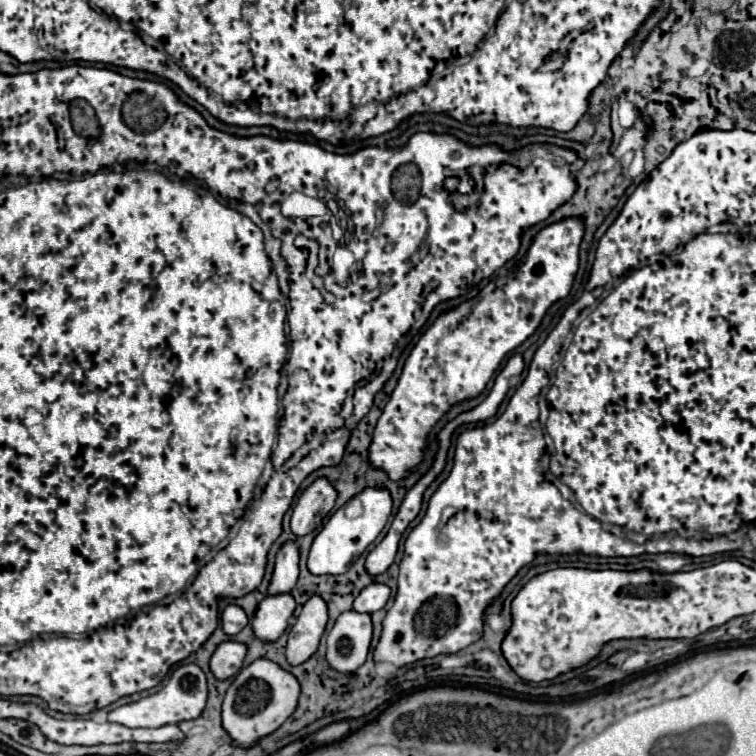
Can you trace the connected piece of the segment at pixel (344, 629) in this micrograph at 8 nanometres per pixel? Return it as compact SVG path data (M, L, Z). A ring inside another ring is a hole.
M343 612L327 636L327 664L337 672L357 670L371 646L371 616Z

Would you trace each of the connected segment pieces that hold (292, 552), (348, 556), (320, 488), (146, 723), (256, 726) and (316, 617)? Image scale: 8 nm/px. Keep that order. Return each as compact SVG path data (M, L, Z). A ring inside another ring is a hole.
M295 542L283 544L283 548L277 552L273 576L267 588L267 594L285 594L291 592L299 576L299 548Z
M367 488L361 494L357 494L353 500L349 500L343 508L339 508L323 526L323 530L315 536L313 546L309 550L307 568L315 576L323 574L343 574L349 570L353 560L357 560L369 544L375 542L379 532L385 528L389 516L391 516L391 496L383 488Z
M315 480L297 500L293 514L291 514L291 532L299 538L323 524L327 514L331 512L335 504L337 492L335 488L325 480Z
M183 664L171 674L169 682L159 692L111 710L107 720L127 728L161 728L167 724L179 724L183 720L197 718L203 712L205 702L207 702L207 678L203 670L197 664Z
M259 658L243 668L231 682L223 700L223 728L229 734L231 744L251 748L261 738L275 732L297 708L299 692L301 686L297 678L267 658Z
M313 596L303 606L299 618L289 630L285 656L291 666L299 666L315 654L319 640L325 632L325 624L327 624L327 604L323 602L321 596Z

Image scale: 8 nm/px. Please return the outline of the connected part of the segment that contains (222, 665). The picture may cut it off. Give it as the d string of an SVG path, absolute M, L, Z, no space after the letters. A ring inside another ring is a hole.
M223 642L217 646L217 650L211 656L211 672L217 680L227 680L235 676L241 666L243 658L247 654L245 644L241 642Z

